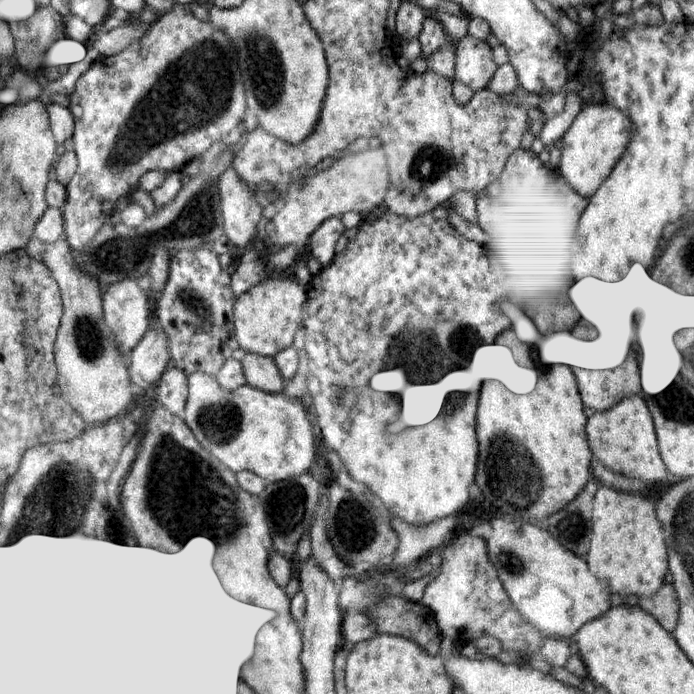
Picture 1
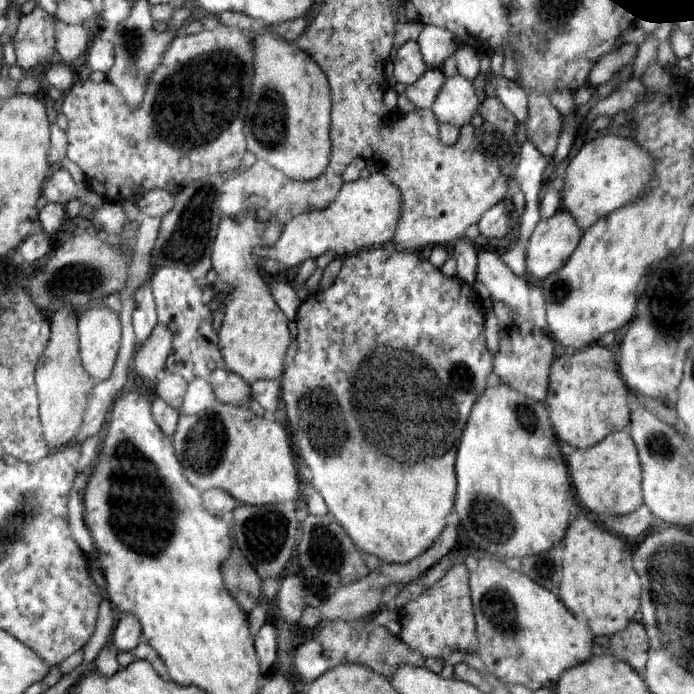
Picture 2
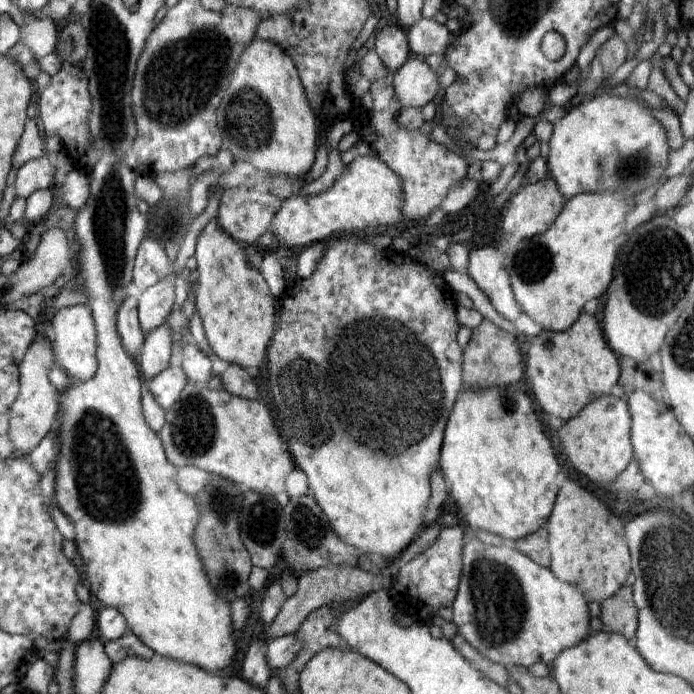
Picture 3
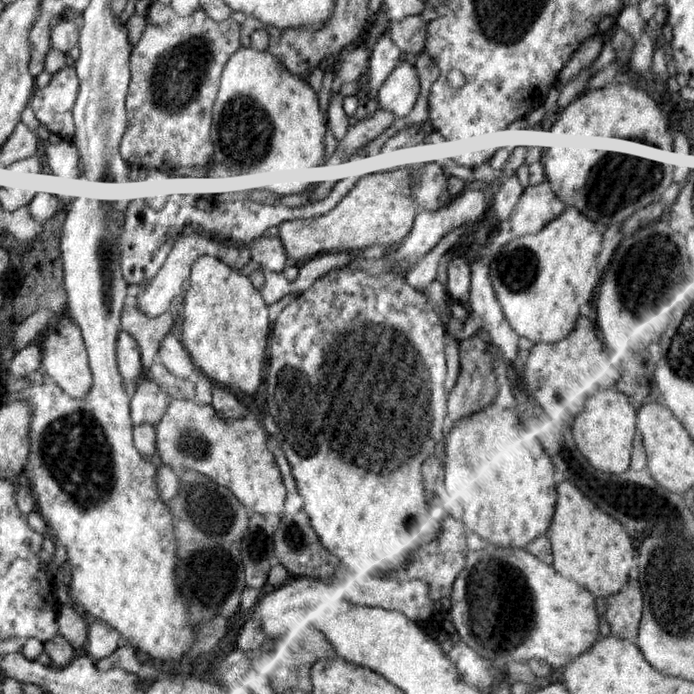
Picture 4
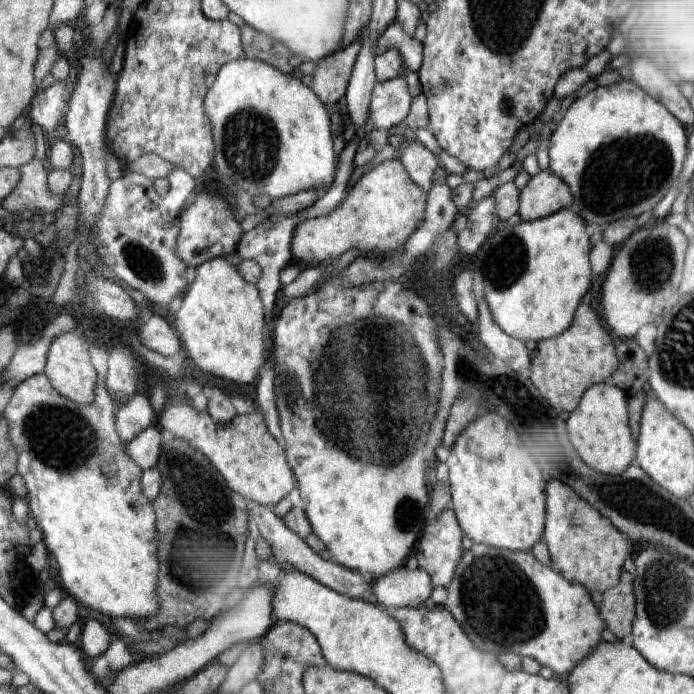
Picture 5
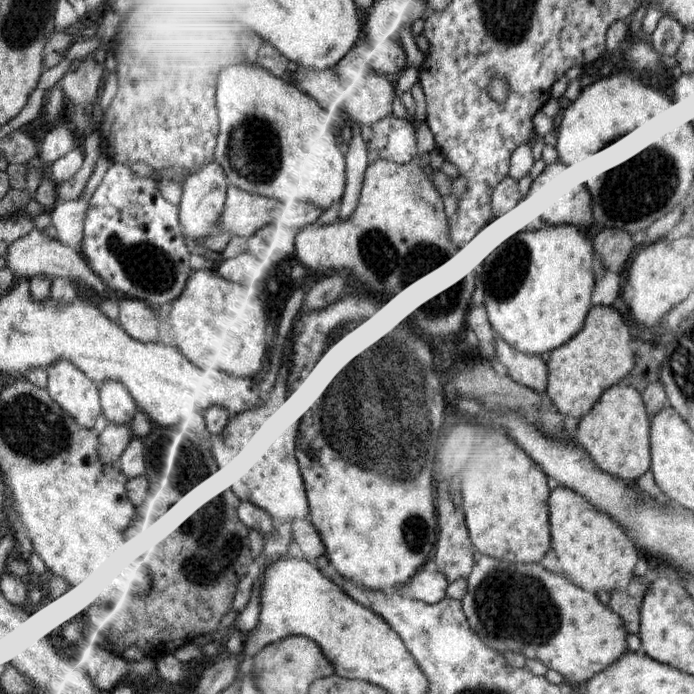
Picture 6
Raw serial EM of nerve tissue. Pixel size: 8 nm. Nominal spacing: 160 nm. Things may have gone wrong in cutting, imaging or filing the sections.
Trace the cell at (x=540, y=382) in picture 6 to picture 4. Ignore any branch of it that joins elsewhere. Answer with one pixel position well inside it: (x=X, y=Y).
(x=483, y=305)

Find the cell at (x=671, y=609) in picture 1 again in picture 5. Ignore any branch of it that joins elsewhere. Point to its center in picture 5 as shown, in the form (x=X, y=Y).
(x=618, y=610)

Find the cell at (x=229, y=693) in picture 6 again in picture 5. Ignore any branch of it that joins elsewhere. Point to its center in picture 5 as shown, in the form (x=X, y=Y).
(x=247, y=667)

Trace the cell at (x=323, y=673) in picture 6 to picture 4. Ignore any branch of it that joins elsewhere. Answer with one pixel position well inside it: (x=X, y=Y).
(x=301, y=645)

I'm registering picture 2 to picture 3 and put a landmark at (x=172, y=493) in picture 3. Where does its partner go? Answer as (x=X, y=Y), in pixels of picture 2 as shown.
(x=182, y=510)

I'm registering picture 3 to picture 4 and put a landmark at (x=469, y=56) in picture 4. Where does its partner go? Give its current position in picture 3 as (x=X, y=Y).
(x=472, y=61)

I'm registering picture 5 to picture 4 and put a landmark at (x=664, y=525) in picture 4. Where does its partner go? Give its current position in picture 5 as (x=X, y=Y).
(x=661, y=524)

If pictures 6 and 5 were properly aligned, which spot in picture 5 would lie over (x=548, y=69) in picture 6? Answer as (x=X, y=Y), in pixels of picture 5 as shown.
(x=545, y=75)

